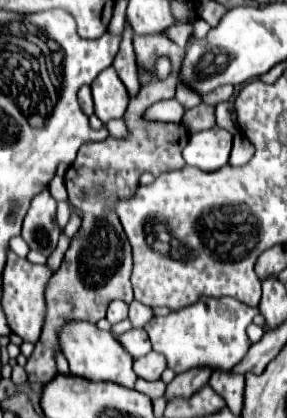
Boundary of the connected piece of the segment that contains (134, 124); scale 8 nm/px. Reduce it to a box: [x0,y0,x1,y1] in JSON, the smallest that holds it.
[25,32,187,384]

